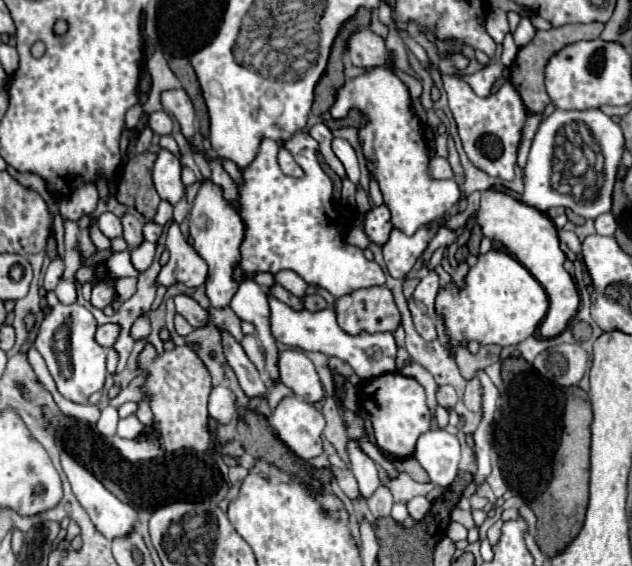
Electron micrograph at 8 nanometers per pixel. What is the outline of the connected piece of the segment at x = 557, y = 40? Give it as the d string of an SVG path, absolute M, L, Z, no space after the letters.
M588 22L588 24L566 24L566 26L558 26L558 28L546 30L546 32L538 30L536 36L534 36L534 40L530 44L526 44L524 48L520 48L514 64L510 66L510 72L512 72L512 86L522 96L526 110L530 110L530 112L542 112L544 106L550 102L550 98L548 98L548 94L544 90L544 64L548 62L548 58L554 52L558 52L562 46L570 44L570 42L598 38L600 32L602 32L602 28L604 28L602 22Z

